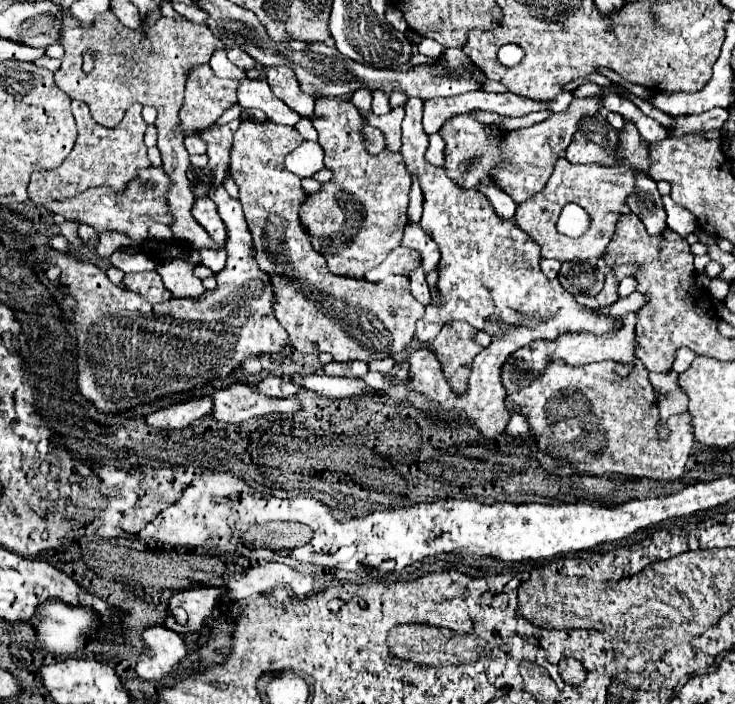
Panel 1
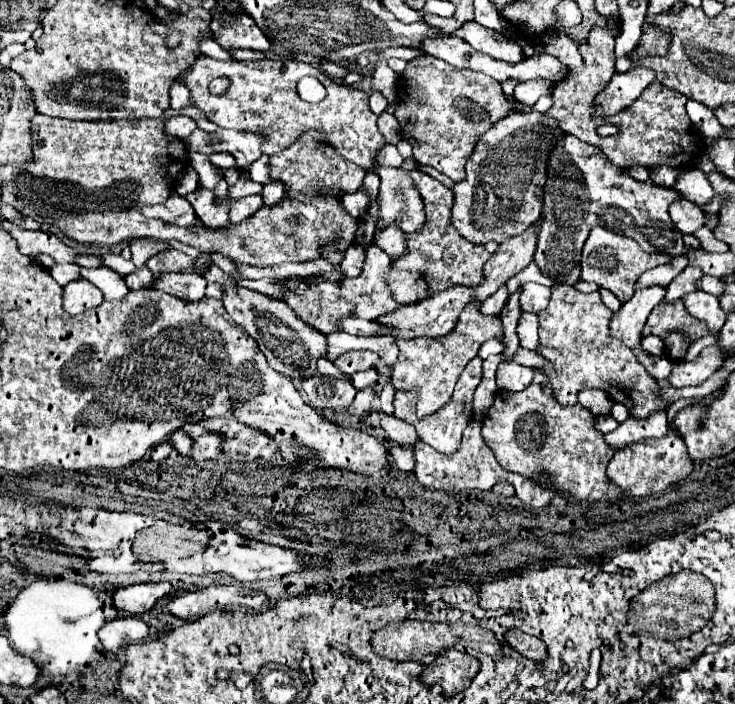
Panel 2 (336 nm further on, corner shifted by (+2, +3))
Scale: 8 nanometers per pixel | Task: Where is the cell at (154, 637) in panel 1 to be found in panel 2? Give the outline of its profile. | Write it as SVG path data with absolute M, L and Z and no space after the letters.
M118 616L98 632L104 648L110 652L118 652L128 644L138 644L148 638L148 634L148 624L136 616Z

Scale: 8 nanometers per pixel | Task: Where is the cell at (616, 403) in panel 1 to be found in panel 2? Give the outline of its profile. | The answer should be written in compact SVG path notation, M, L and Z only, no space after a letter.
M534 370L532 384L522 392L498 392L492 408L484 416L484 428L482 436L488 442L492 450L496 450L496 458L500 460L504 470L522 474L532 480L544 480L550 488L558 488L564 494L570 494L572 500L582 502L588 508L596 508L600 504L616 504L622 502L620 496L624 496L622 488L612 484L612 480L606 476L606 468L610 458L614 456L614 448L606 444L604 432L596 430L596 416L580 406L560 406L554 398L554 392L550 388L550 380L542 370Z

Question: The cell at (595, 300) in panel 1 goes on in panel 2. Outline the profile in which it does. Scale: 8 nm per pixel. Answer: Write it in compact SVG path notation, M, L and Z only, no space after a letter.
M556 284L552 286L552 298L544 312L538 314L540 320L540 348L538 352L552 364L542 370L548 374L556 400L564 406L576 404L576 396L582 388L600 388L620 400L630 416L644 418L654 410L662 410L668 402L656 396L658 384L646 372L646 368L636 360L634 352L620 340L610 338L608 322L612 312L604 306L600 292L584 294L574 286Z

